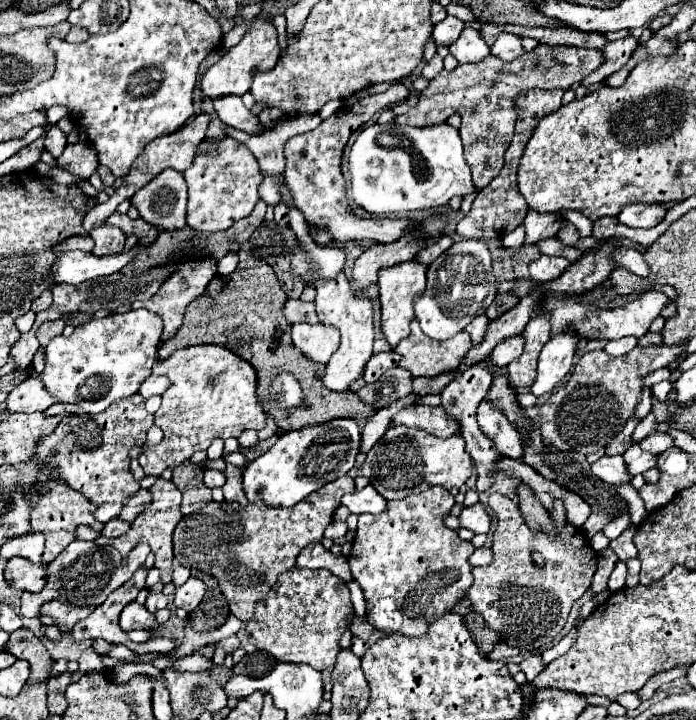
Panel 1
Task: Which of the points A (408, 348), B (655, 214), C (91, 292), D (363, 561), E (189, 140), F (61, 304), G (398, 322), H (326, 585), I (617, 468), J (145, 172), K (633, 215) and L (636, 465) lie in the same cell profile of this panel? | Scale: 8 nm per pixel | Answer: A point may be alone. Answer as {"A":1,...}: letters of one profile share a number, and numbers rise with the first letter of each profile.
{"A":1,"B":2,"C":3,"D":4,"E":5,"F":3,"G":6,"H":7,"I":8,"J":5,"K":2,"L":9}

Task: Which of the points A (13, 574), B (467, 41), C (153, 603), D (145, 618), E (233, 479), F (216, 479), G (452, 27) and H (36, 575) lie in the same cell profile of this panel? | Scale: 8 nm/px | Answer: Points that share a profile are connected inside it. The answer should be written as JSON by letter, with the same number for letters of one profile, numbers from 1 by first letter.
{"A":1,"B":2,"C":3,"D":4,"E":5,"F":6,"G":7,"H":1}

